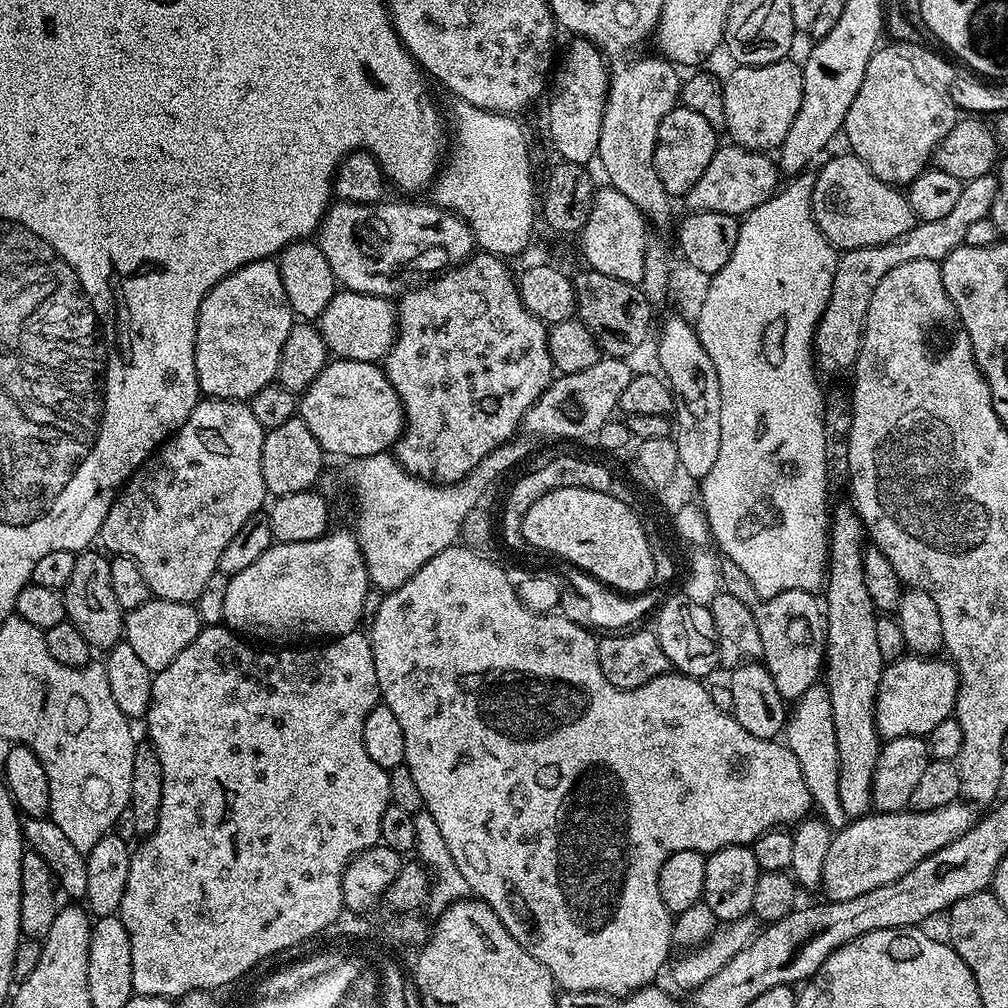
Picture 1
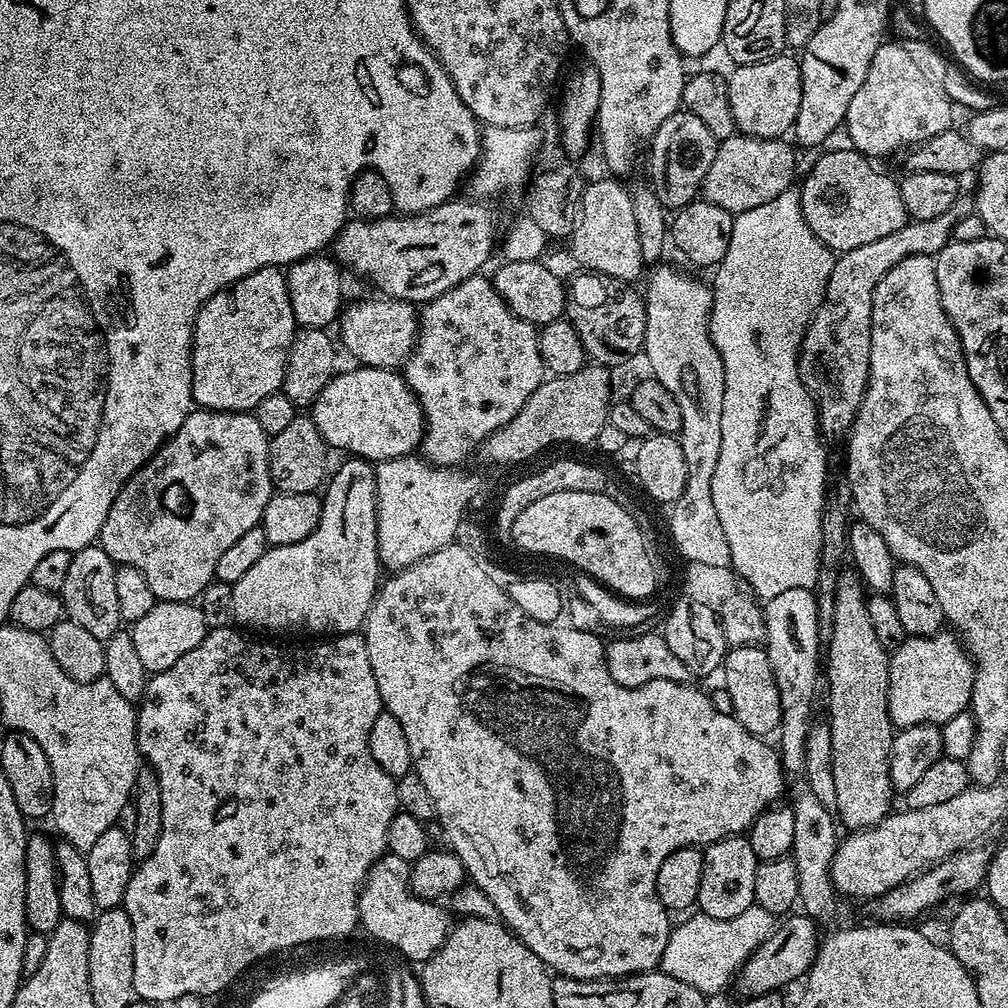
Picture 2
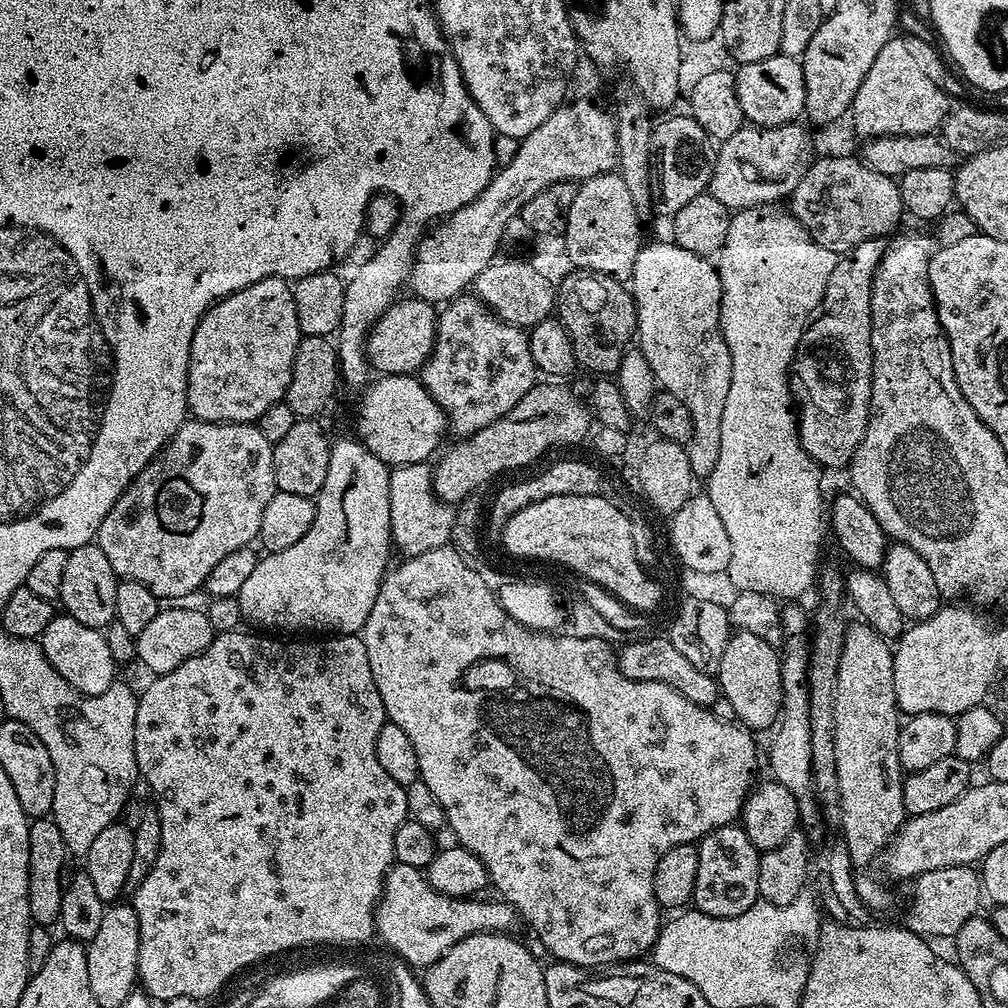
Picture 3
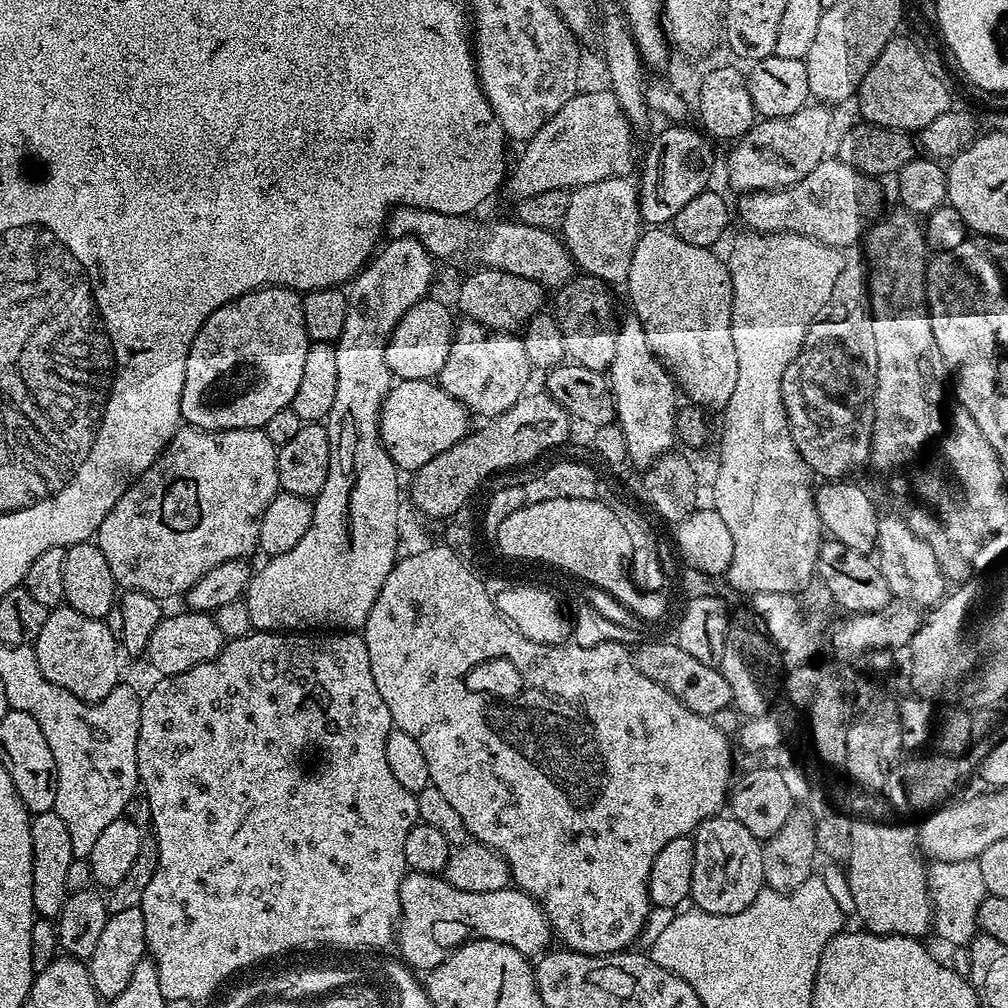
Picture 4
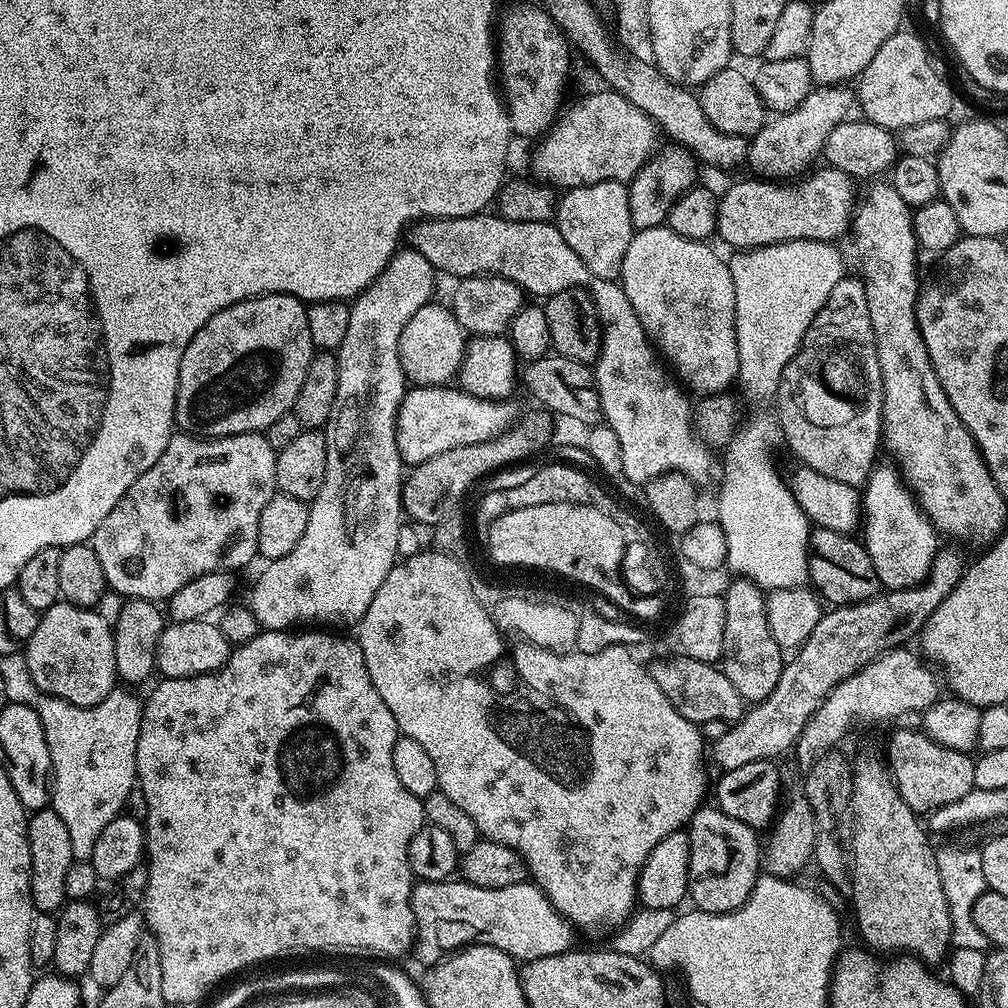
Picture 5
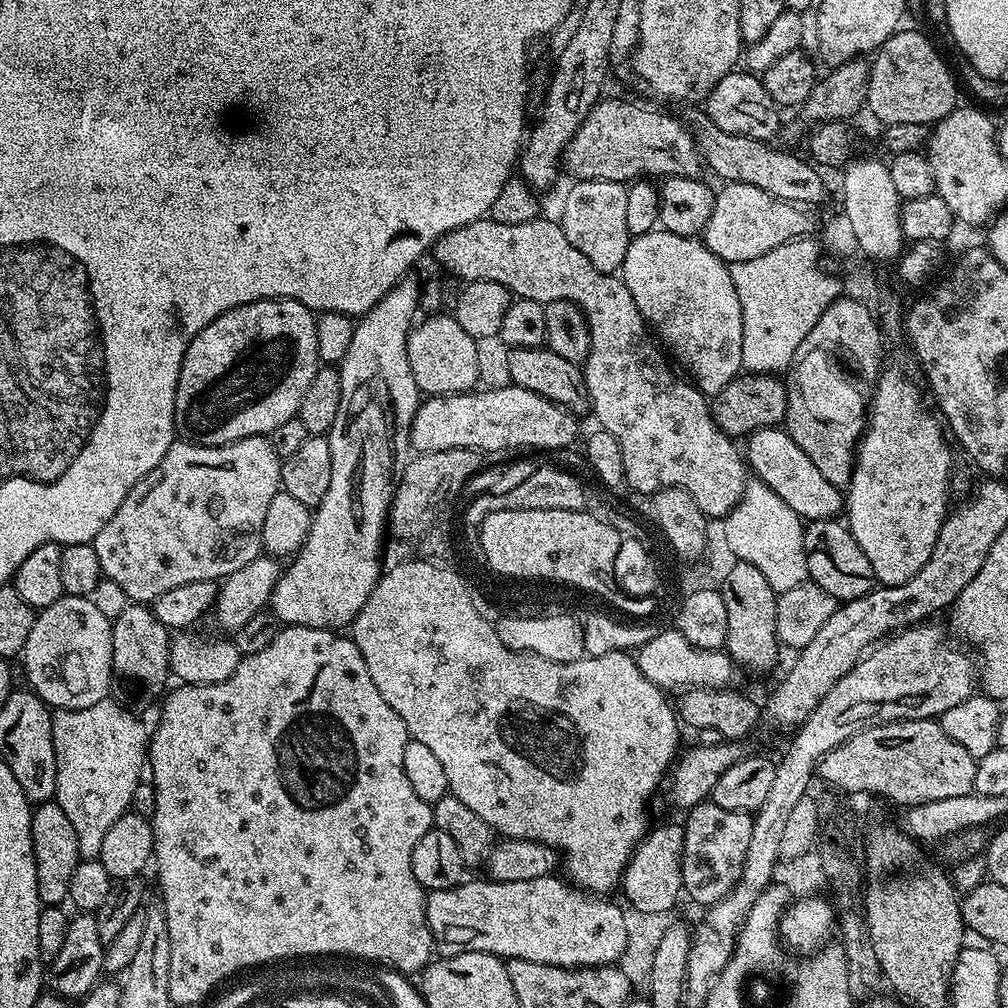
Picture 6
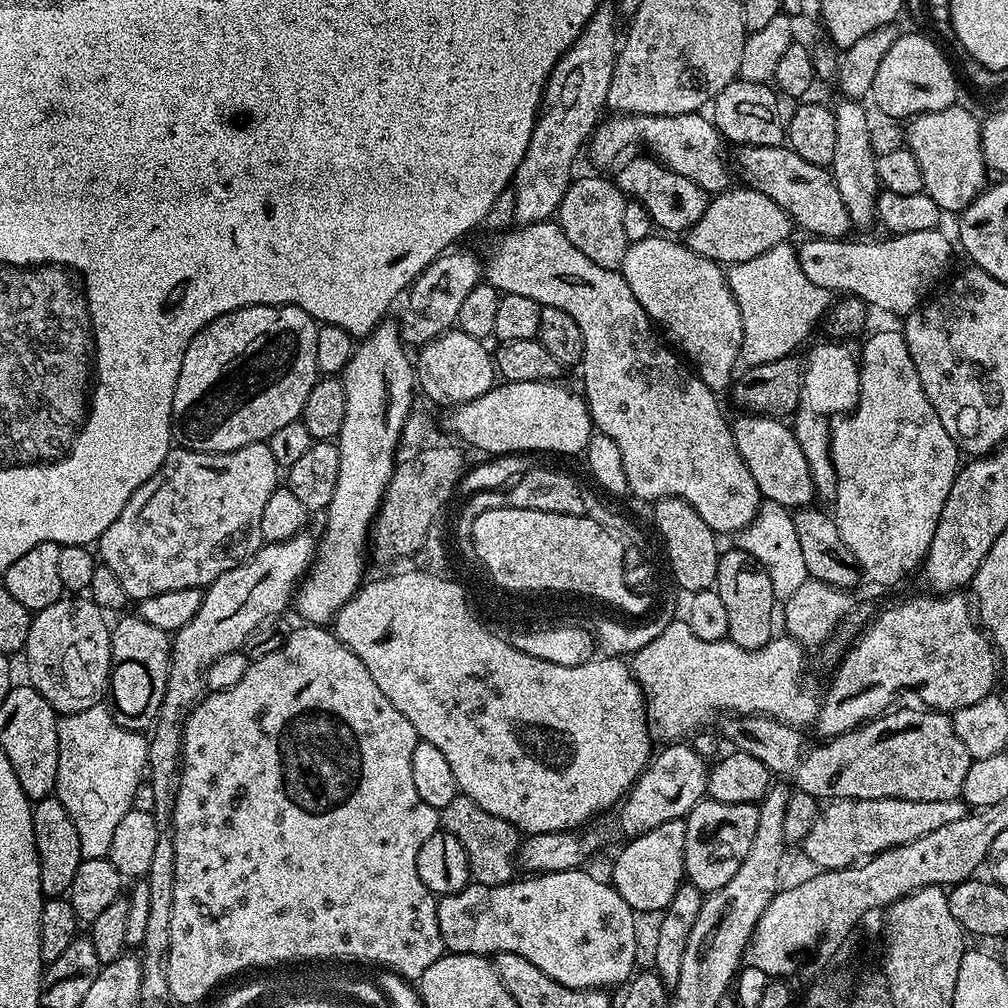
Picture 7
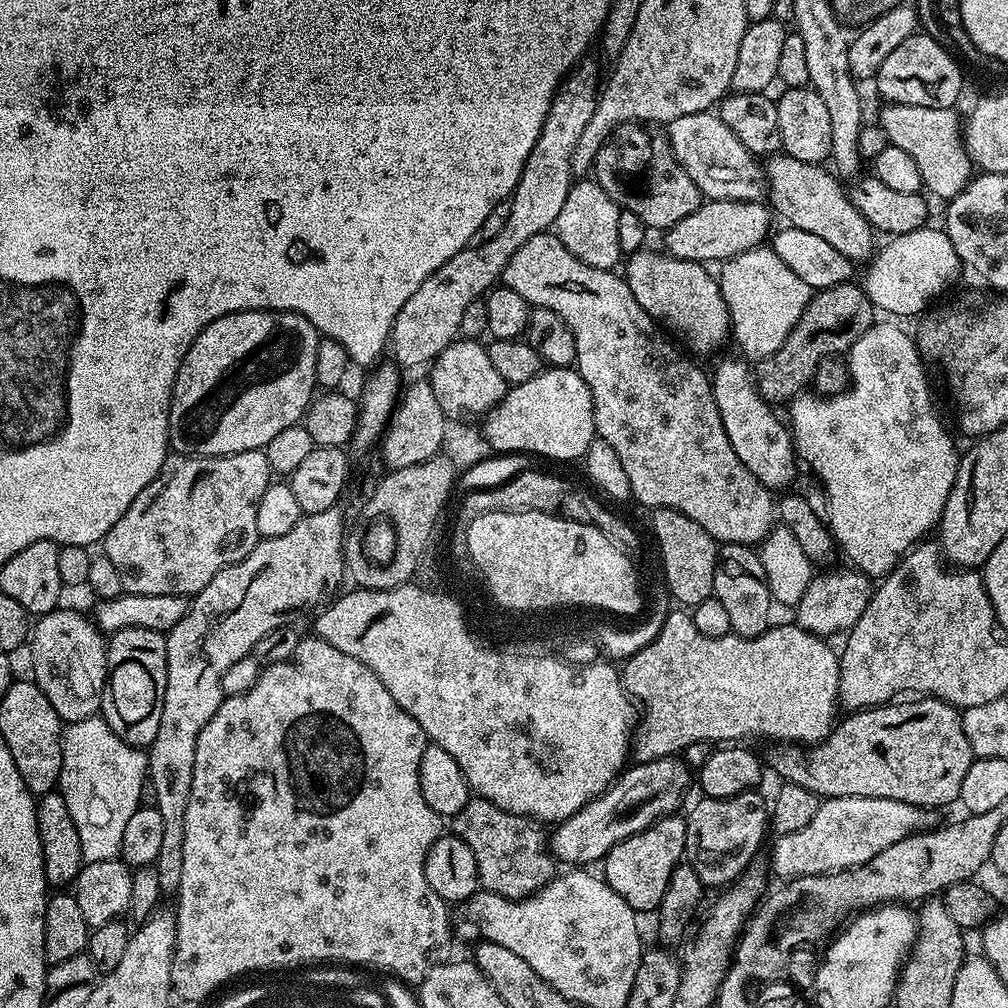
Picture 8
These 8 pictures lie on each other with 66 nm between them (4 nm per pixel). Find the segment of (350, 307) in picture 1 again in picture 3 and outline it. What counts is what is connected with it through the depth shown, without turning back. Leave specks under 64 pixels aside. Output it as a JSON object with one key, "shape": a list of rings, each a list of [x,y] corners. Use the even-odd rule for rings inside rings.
{"shape":[[[397,299],[395,304],[390,305],[384,315],[376,319],[372,331],[368,333],[366,351],[369,365],[375,371],[377,368],[377,373],[386,376],[407,376],[419,373],[436,345],[437,309],[427,300],[404,299]]]}

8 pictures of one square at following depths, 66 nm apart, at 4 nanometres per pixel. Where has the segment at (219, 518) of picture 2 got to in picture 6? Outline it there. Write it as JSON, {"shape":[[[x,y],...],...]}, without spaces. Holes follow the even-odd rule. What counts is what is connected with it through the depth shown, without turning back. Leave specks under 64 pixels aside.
{"shape":[[[251,436],[242,438],[233,444],[223,444],[222,446],[202,446],[201,444],[191,443],[183,438],[177,439],[166,450],[162,462],[150,470],[132,487],[130,494],[118,506],[114,518],[98,530],[95,540],[91,541],[91,546],[98,554],[100,571],[109,580],[113,580],[125,591],[129,601],[132,602],[151,602],[157,600],[166,590],[174,590],[177,586],[186,586],[186,582],[202,582],[203,580],[223,581],[225,576],[234,574],[234,570],[242,570],[262,552],[262,522],[266,519],[266,506],[270,506],[274,494],[278,494],[282,489],[280,487],[280,465],[282,458],[274,450],[271,439],[268,436]]]}

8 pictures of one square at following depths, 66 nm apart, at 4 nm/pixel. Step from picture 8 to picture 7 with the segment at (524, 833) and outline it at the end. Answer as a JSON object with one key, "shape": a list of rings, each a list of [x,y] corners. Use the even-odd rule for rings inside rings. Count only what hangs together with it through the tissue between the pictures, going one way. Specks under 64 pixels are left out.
{"shape":[[[459,794],[454,798],[454,802],[449,802],[446,807],[439,809],[439,814],[440,828],[454,834],[454,838],[462,842],[470,862],[472,880],[475,883],[494,886],[509,883],[513,879],[512,864],[514,868],[522,839],[519,828],[502,818],[494,818],[494,814],[486,814],[486,810],[478,806],[478,802]]]}

